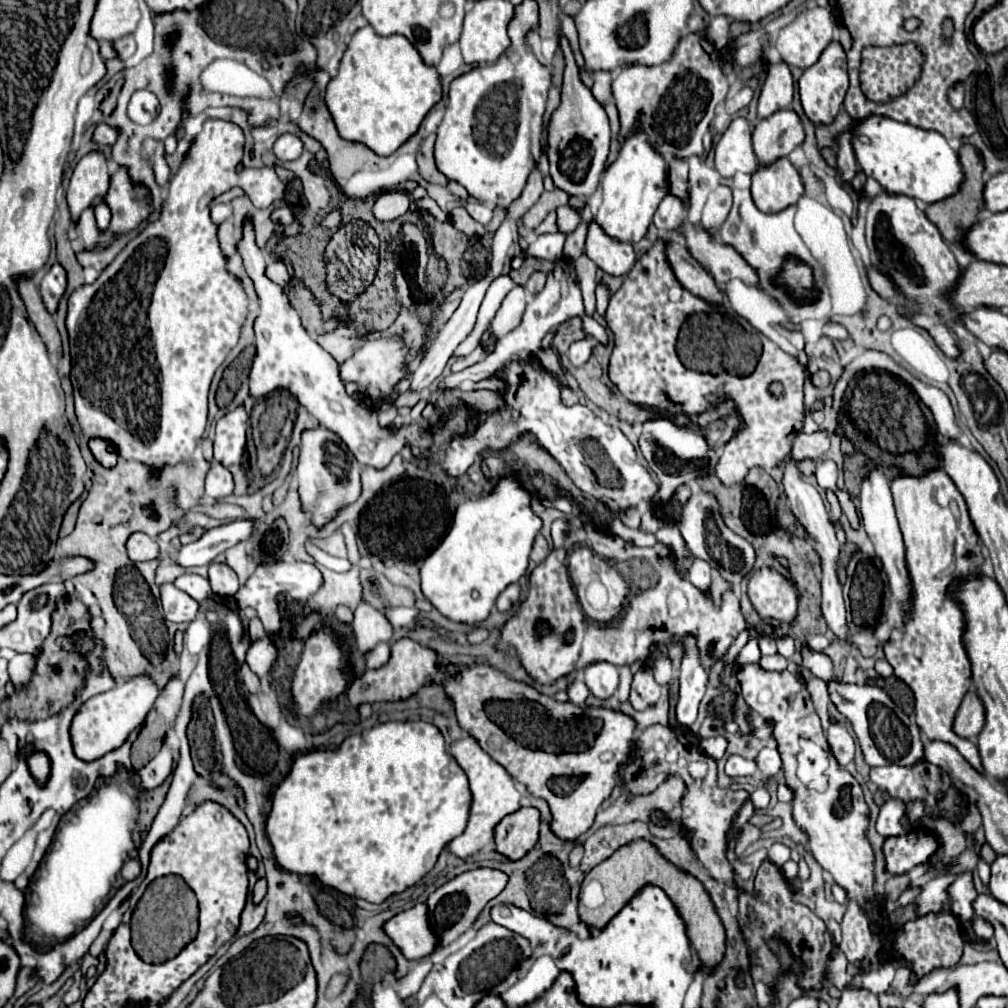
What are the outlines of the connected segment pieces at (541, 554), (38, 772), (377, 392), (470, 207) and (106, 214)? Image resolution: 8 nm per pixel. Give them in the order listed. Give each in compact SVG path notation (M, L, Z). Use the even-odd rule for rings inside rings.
M539 534L537 538L535 538L535 542L533 542L533 550L531 550L531 560L533 562L543 562L543 558L547 558L547 554L549 554L549 544L547 544L547 540Z
M35 752L35 754L31 754L31 756L27 758L27 762L29 762L29 768L31 768L31 772L35 774L35 778L37 778L39 782L45 782L45 780L47 780L47 774L49 774L47 756Z
M401 338L371 340L341 366L341 378L343 382L349 382L349 380L357 382L359 390L365 394L365 402L375 404L379 398L389 398L393 394L393 386L401 378L407 378L407 366L403 358L405 354L407 354L407 348L401 342Z
M469 202L465 208L471 214L471 218L475 218L477 222L481 222L483 226L487 226L489 220L491 220L491 216L493 216L493 208L489 208L487 204L481 204L481 202Z
M105 204L95 206L95 218L97 218L97 226L99 226L101 230L105 230L105 228L109 226L109 220L111 220L111 212L109 212L109 208L107 208Z

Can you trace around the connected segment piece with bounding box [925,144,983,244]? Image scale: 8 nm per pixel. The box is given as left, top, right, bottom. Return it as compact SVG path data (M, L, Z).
M961 144L961 148L957 150L957 156L959 156L959 164L963 170L963 182L961 182L959 190L949 198L927 204L927 208L925 208L927 218L939 228L941 236L945 240L949 240L951 244L961 242L961 236L977 222L977 212L983 208L983 180L981 180L983 162L979 158L979 152L971 144Z

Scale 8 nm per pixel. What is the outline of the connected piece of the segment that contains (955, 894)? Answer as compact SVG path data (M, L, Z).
M971 872L957 876L953 880L953 884L949 884L947 894L949 894L951 904L953 904L953 914L959 920L971 920L971 916L975 914L971 910L971 902L977 898L977 892L973 888L973 880L971 880Z

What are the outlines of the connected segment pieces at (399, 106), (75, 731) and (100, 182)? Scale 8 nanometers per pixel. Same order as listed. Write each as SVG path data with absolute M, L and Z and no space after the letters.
M367 24L351 36L351 42L347 44L347 50L341 58L339 72L327 84L325 100L341 138L361 142L379 156L389 156L417 132L425 114L441 100L441 78L437 68L425 64L417 48L405 36L379 36Z
M139 674L123 684L117 684L113 690L87 700L71 724L71 740L75 754L83 760L95 760L119 748L127 740L127 734L131 734L131 730L139 728L145 722L145 716L149 714L157 694L159 688L155 680L149 674Z
M101 150L85 154L77 162L67 190L71 220L77 220L77 216L87 206L91 206L93 198L103 196L107 190L109 190L109 170L105 154Z

